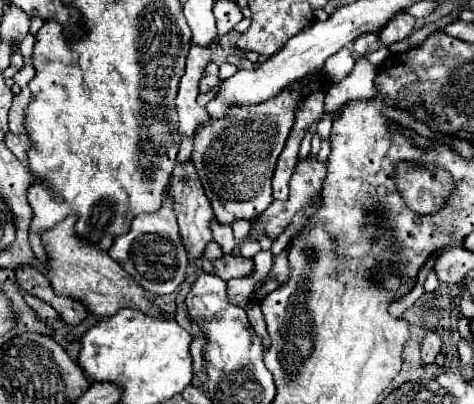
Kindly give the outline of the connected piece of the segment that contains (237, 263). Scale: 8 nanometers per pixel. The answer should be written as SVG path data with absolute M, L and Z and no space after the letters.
M224 253L220 259L214 261L214 273L222 281L230 281L234 277L250 277L254 273L254 261L242 255Z

